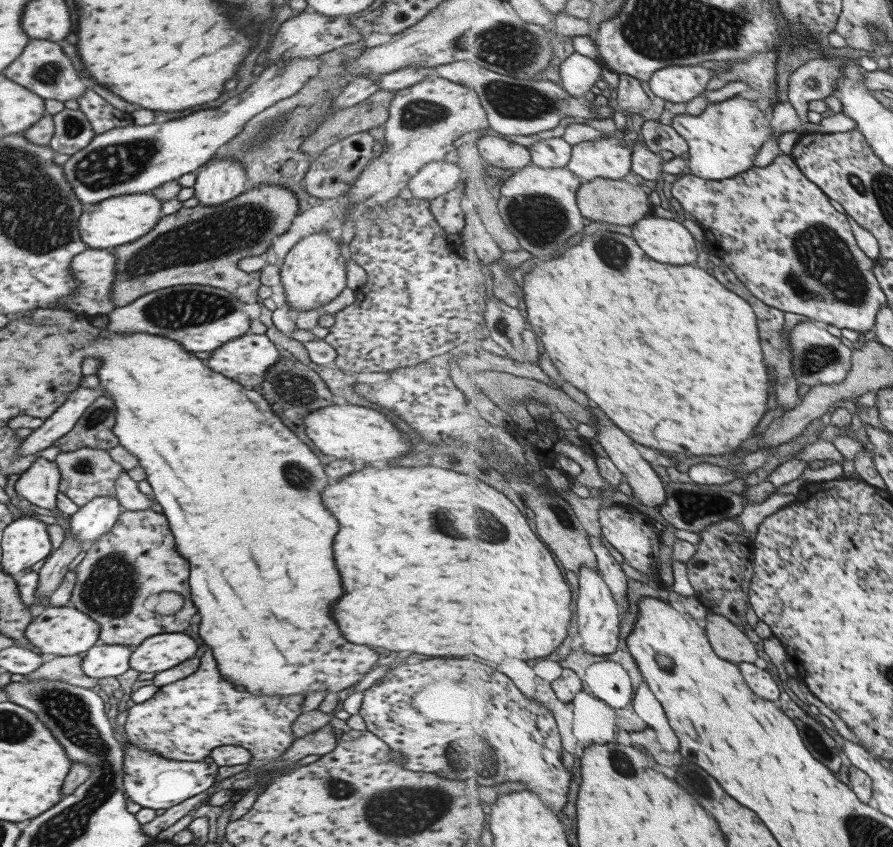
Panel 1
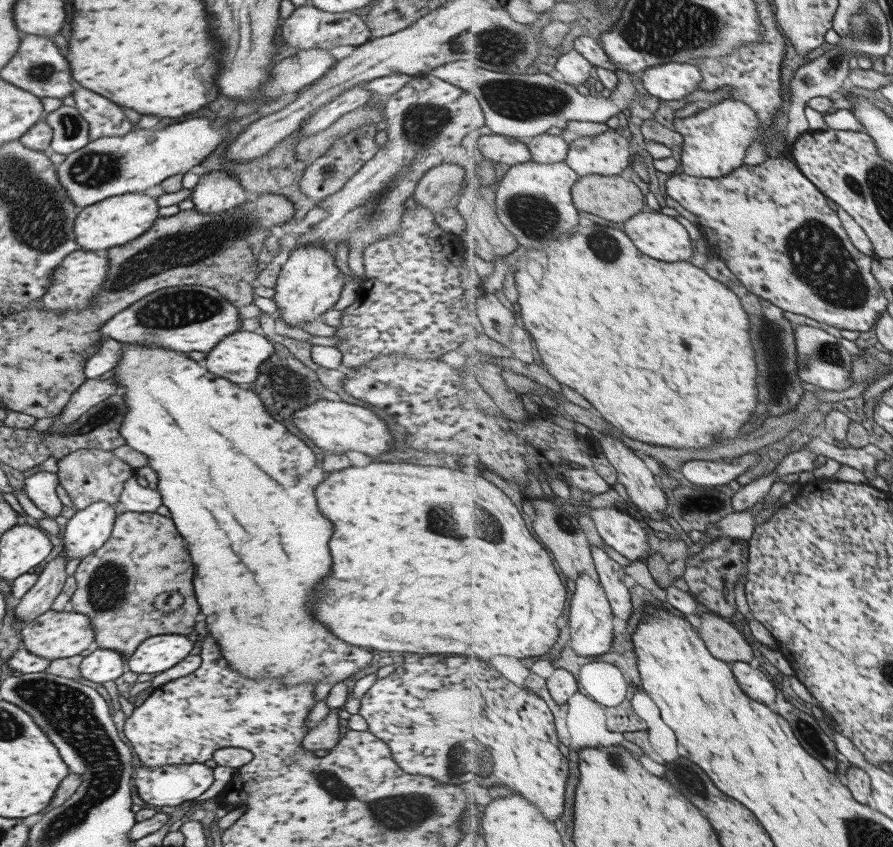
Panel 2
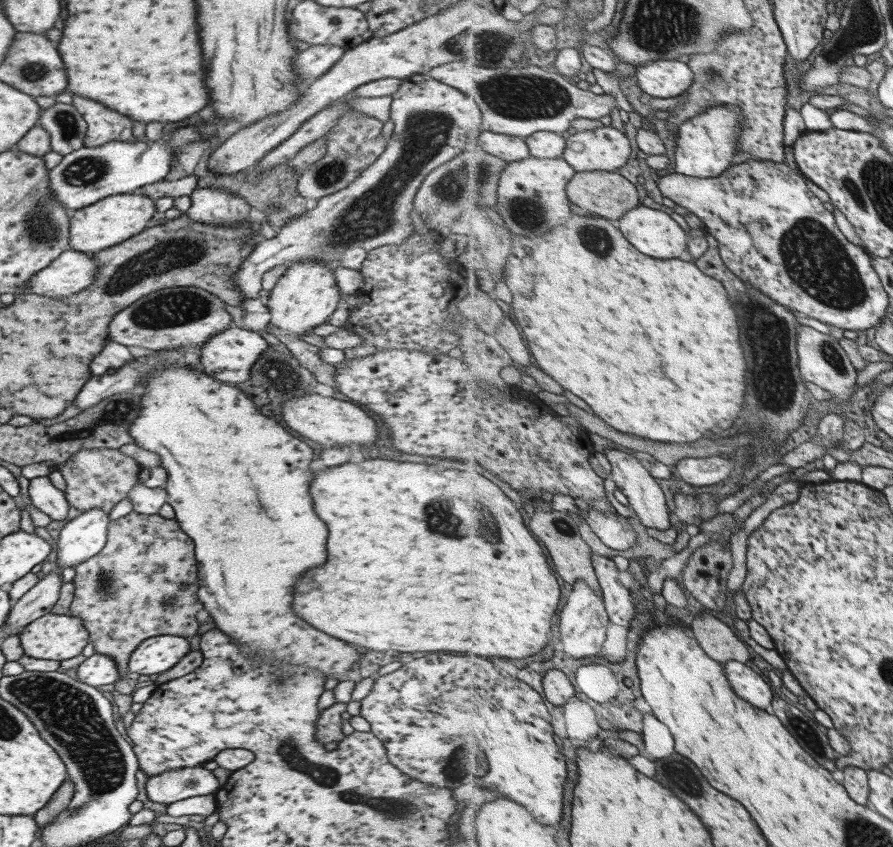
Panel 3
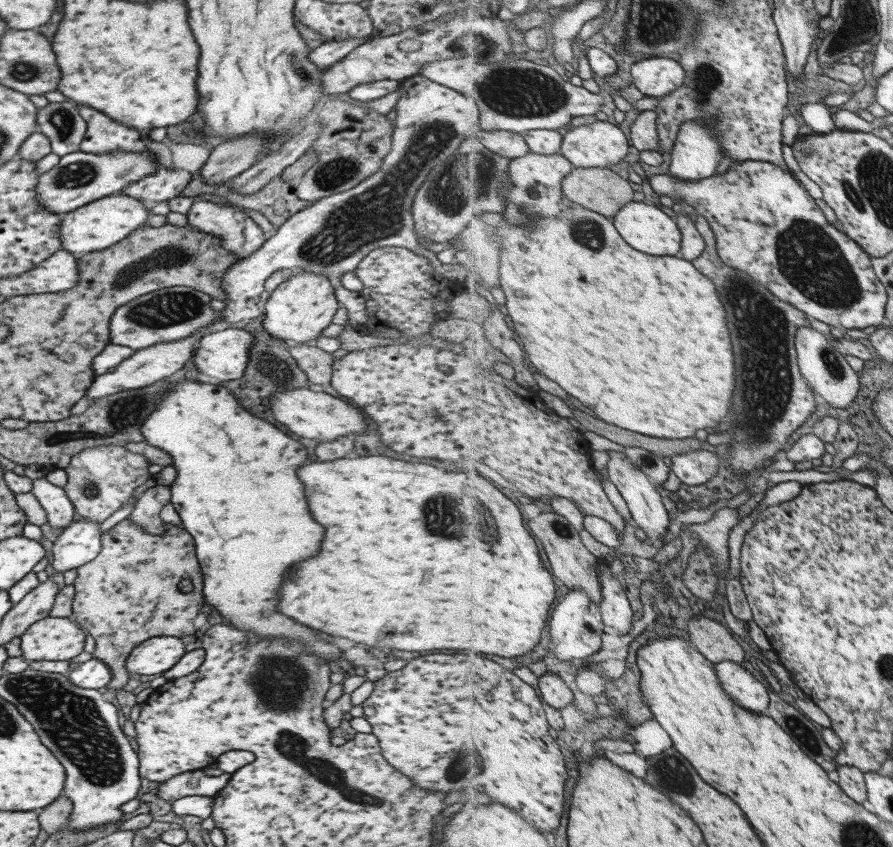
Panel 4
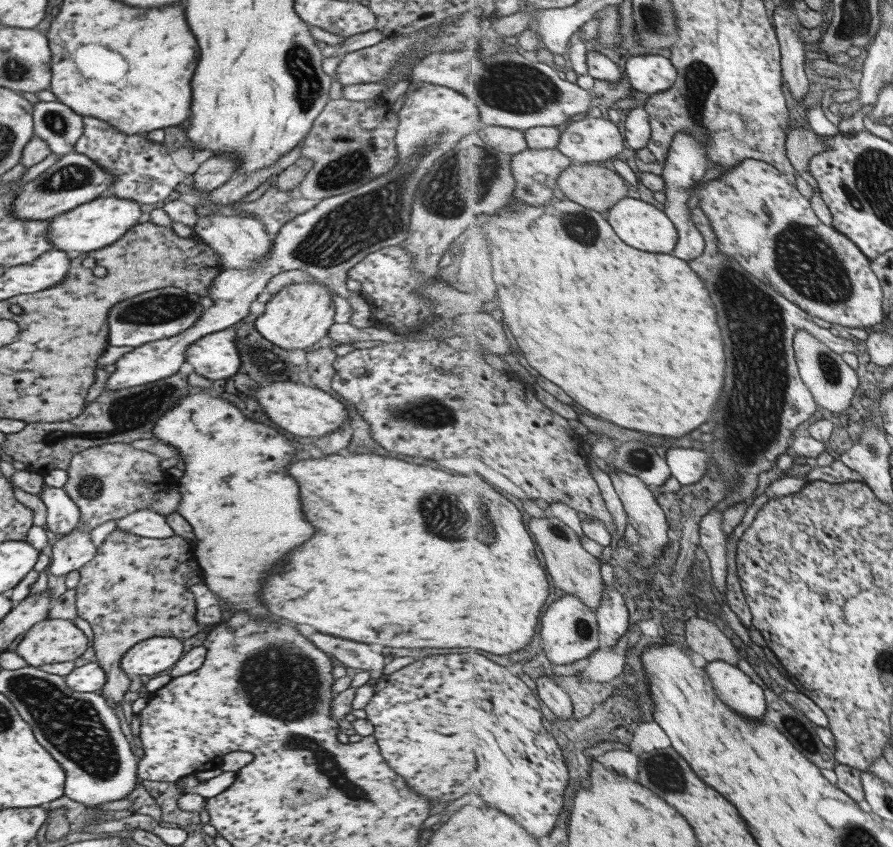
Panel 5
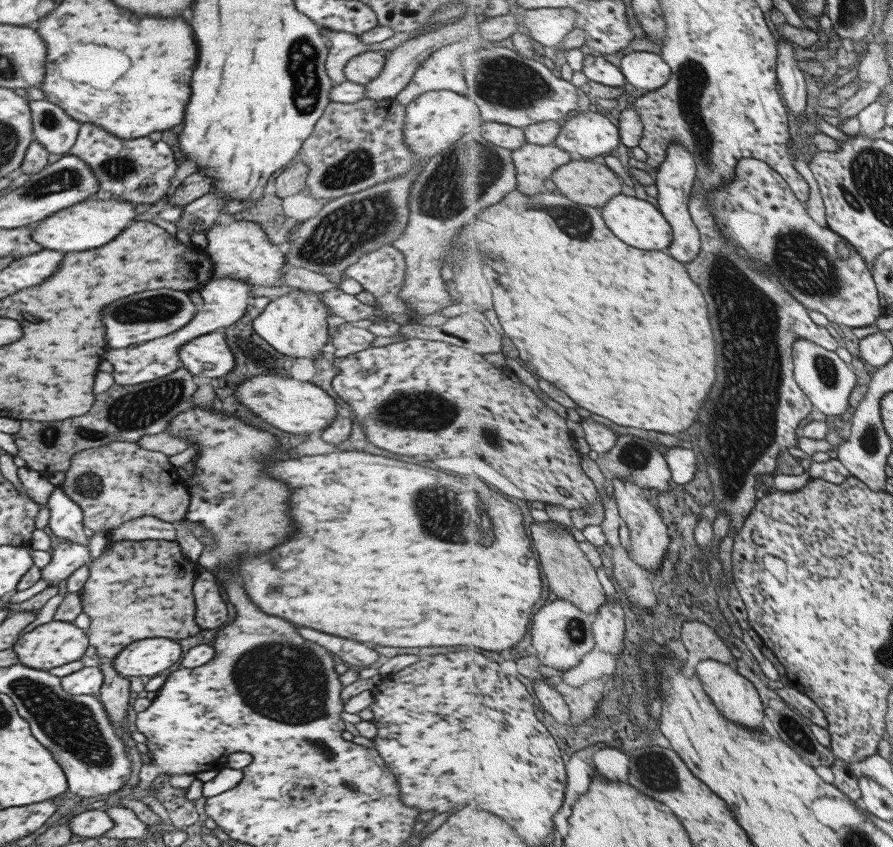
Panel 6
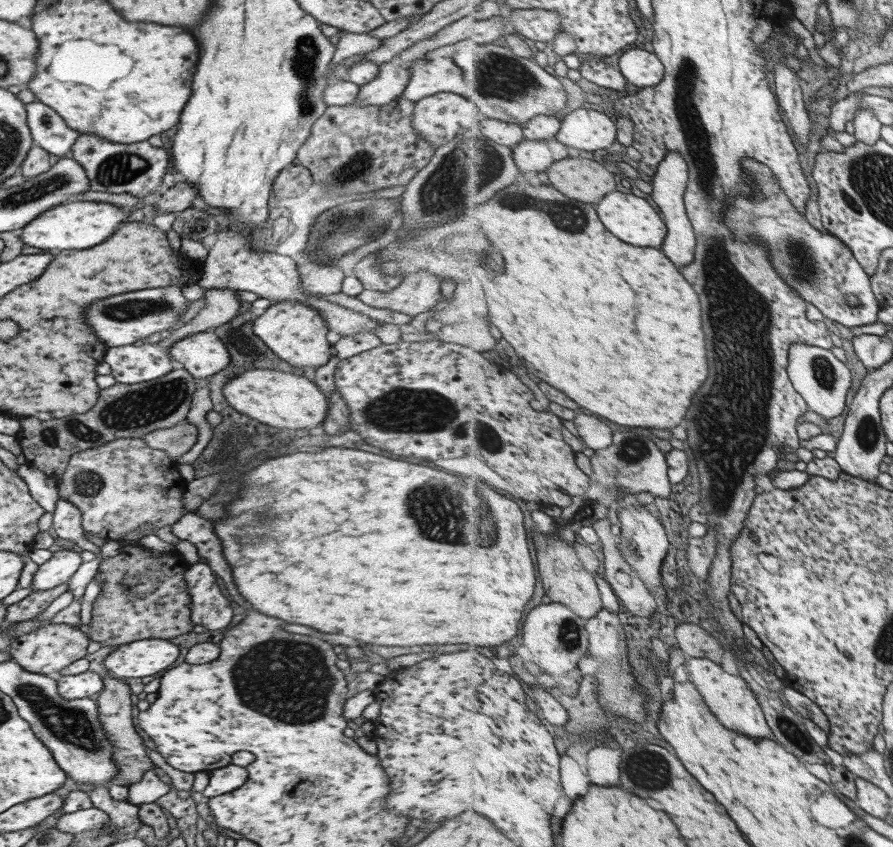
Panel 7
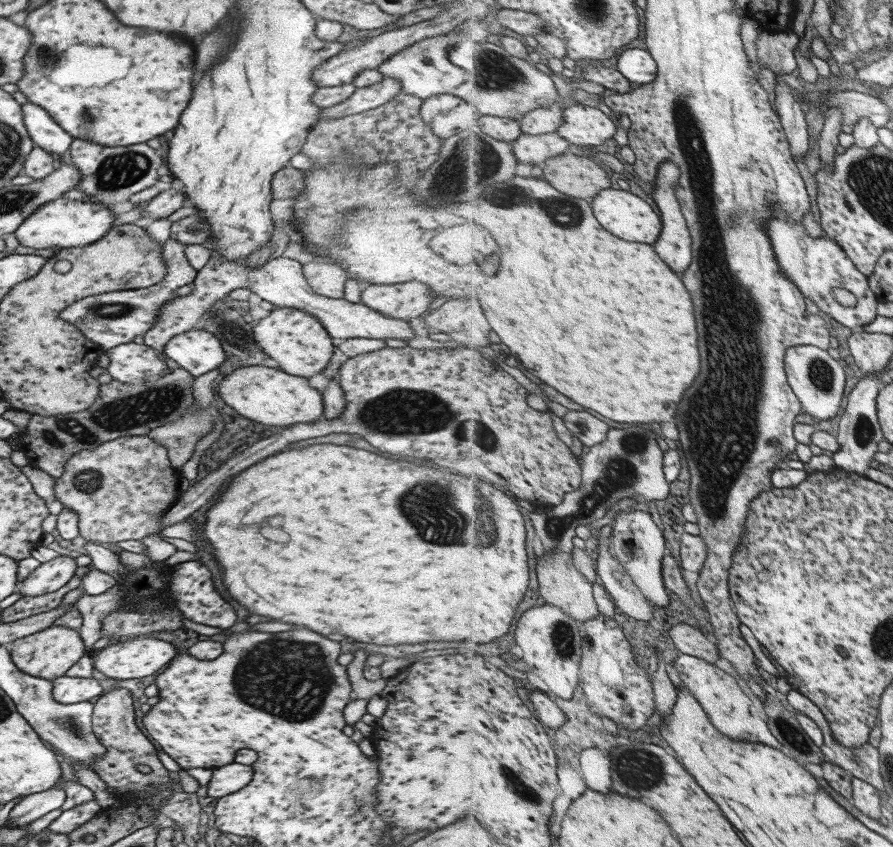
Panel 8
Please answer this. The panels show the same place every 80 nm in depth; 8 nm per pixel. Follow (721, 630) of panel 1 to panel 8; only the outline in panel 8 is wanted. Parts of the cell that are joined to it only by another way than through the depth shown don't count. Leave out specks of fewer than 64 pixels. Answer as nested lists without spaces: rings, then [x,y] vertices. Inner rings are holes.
[[[676,622],[669,630],[669,636],[679,653],[705,659],[711,664],[719,660],[718,644],[713,644],[698,627]]]

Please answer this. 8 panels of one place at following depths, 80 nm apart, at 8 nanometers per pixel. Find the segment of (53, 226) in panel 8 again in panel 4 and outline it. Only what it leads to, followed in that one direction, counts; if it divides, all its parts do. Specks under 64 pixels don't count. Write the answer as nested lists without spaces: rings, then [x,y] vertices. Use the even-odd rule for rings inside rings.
[[[123,193],[98,198],[61,216],[59,240],[61,248],[75,256],[101,251],[119,243],[131,232],[139,229],[149,212],[148,204],[142,200],[125,196]]]

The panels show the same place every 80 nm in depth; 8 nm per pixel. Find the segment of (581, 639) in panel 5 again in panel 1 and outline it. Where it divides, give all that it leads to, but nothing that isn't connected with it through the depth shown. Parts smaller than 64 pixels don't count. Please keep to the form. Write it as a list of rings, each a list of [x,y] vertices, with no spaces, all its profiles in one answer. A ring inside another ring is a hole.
[[[582,566],[579,572],[579,592],[577,604],[578,635],[583,640],[581,648],[591,654],[607,655],[617,652],[621,636],[621,615],[618,602],[611,587],[605,582],[599,570]]]

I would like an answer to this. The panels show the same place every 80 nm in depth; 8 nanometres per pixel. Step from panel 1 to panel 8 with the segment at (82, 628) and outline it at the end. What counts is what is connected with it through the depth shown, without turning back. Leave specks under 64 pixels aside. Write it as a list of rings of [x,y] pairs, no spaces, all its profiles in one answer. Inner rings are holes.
[[[51,625],[35,634],[18,638],[7,645],[11,662],[25,674],[52,681],[84,655],[84,644],[78,631],[59,625]]]

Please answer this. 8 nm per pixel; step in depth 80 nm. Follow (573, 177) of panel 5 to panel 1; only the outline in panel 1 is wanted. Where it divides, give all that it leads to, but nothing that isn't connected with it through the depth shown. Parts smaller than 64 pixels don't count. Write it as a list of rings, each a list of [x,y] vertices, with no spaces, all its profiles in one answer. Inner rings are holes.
[[[596,178],[591,182],[582,183],[578,192],[578,205],[583,216],[589,221],[608,222],[621,226],[633,226],[648,216],[653,206],[649,203],[647,192],[631,179],[613,180]]]

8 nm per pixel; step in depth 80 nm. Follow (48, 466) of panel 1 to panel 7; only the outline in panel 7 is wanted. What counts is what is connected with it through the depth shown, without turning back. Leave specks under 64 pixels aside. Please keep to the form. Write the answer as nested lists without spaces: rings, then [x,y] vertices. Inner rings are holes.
[[[58,496],[55,501],[55,510],[52,514],[51,527],[55,534],[63,540],[72,540],[82,550],[89,550],[99,554],[99,544],[85,536],[80,525],[81,515],[75,506]]]

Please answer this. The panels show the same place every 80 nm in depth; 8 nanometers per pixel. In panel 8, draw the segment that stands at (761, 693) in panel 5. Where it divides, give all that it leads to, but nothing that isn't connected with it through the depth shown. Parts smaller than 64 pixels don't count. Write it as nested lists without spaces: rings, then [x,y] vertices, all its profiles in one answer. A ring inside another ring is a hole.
[[[679,653],[674,660],[674,667],[678,670],[680,678],[685,687],[694,692],[699,702],[704,706],[705,714],[711,716],[715,726],[723,730],[723,734],[739,740],[749,740],[749,742],[763,742],[767,746],[783,748],[777,738],[771,734],[769,726],[761,718],[759,710],[755,708],[753,700],[747,696],[739,680],[731,674],[727,674],[720,667],[711,664],[705,659],[700,659],[691,655]]]

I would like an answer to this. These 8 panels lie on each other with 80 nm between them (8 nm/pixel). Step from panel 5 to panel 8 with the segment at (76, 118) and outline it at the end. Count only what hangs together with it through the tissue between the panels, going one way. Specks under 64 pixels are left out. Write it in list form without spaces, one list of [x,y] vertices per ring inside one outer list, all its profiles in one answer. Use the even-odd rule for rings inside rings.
[[[27,102],[21,105],[23,124],[35,147],[61,154],[69,148],[72,136],[67,134],[40,106]]]

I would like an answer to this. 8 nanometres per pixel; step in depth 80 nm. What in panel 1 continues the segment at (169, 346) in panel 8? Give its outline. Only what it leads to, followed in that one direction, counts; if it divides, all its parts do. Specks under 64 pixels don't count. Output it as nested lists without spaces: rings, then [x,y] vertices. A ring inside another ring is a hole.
[[[247,332],[212,350],[206,366],[241,386],[255,386],[279,357],[279,348],[265,334]]]

